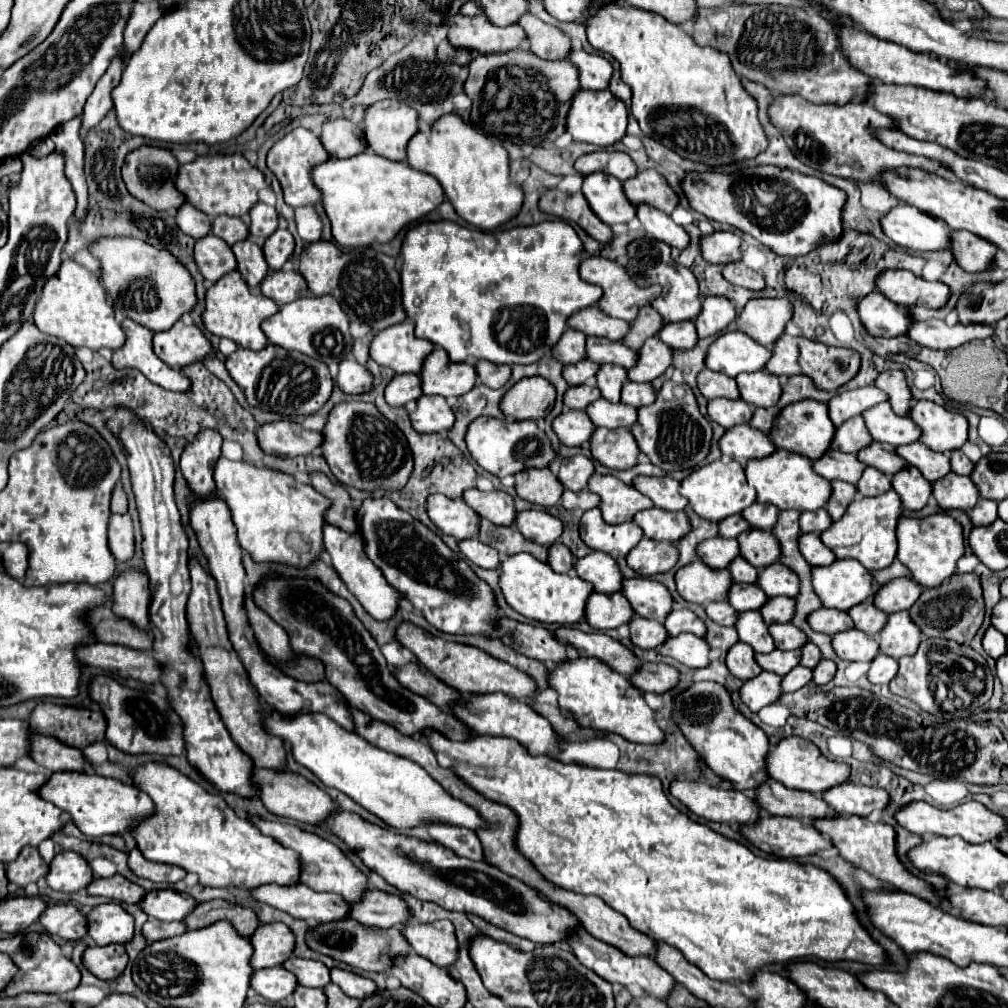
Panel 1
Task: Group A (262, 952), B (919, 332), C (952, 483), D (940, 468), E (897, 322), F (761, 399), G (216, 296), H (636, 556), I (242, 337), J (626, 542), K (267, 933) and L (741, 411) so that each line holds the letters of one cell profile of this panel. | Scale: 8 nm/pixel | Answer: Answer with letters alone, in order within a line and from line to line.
A K
B
C
D
E
F
G I
H
J
L

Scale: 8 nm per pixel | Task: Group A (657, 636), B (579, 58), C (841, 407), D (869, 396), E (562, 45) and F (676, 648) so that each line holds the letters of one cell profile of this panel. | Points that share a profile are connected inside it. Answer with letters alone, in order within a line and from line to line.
A
B
C D
E
F

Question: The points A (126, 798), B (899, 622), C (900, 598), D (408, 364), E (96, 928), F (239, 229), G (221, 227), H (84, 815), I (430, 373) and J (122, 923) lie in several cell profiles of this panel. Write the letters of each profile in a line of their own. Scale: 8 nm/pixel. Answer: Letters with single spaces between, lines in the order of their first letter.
A H
B
C
D
E J
F G
I

